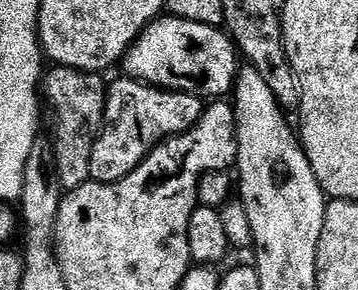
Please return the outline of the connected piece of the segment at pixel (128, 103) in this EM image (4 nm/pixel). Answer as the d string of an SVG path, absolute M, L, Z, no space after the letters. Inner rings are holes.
M120 77L116 83L112 82L107 88L107 117L103 125L103 131L93 145L93 157L89 157L91 179L97 183L121 181L126 175L133 173L133 169L137 169L137 165L144 163L149 152L154 147L158 147L164 139L184 135L187 131L196 127L199 118L203 116L204 110L204 100L200 99L198 95L186 95L180 91L164 91L152 87L149 83L141 83L138 79Z

